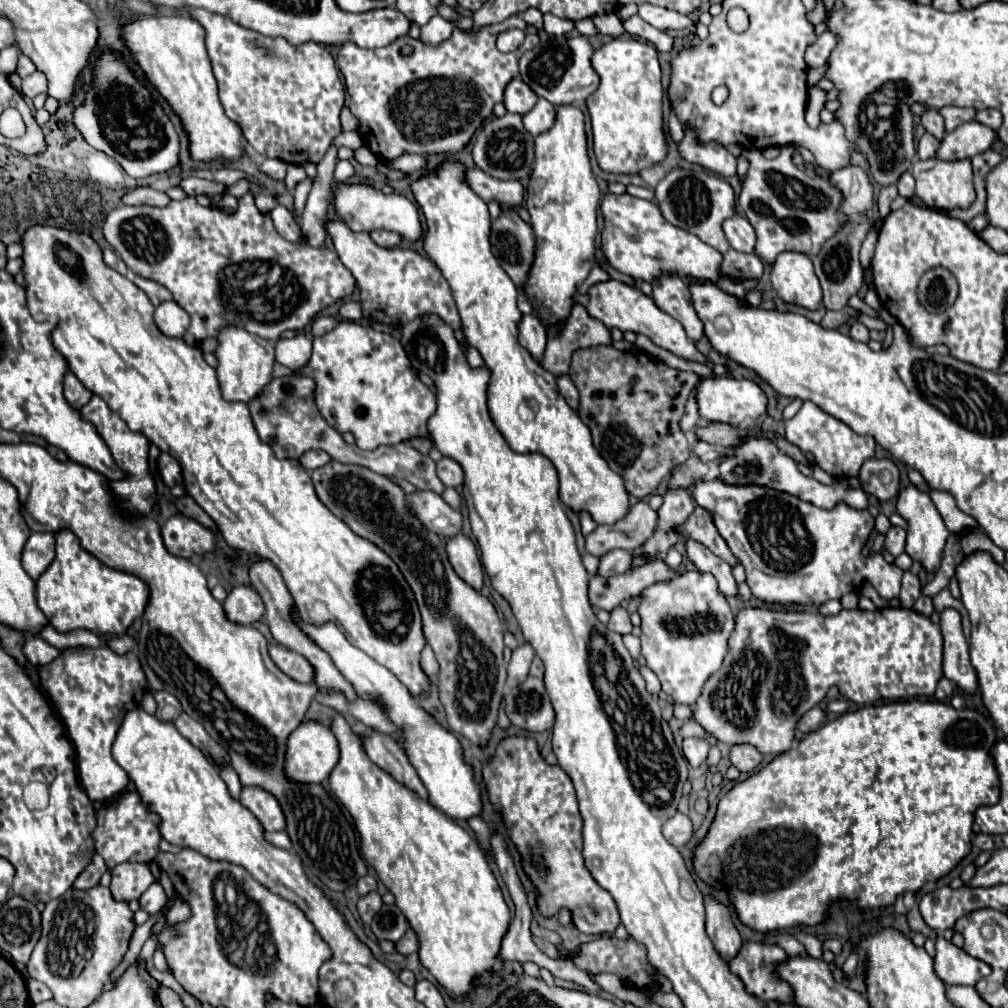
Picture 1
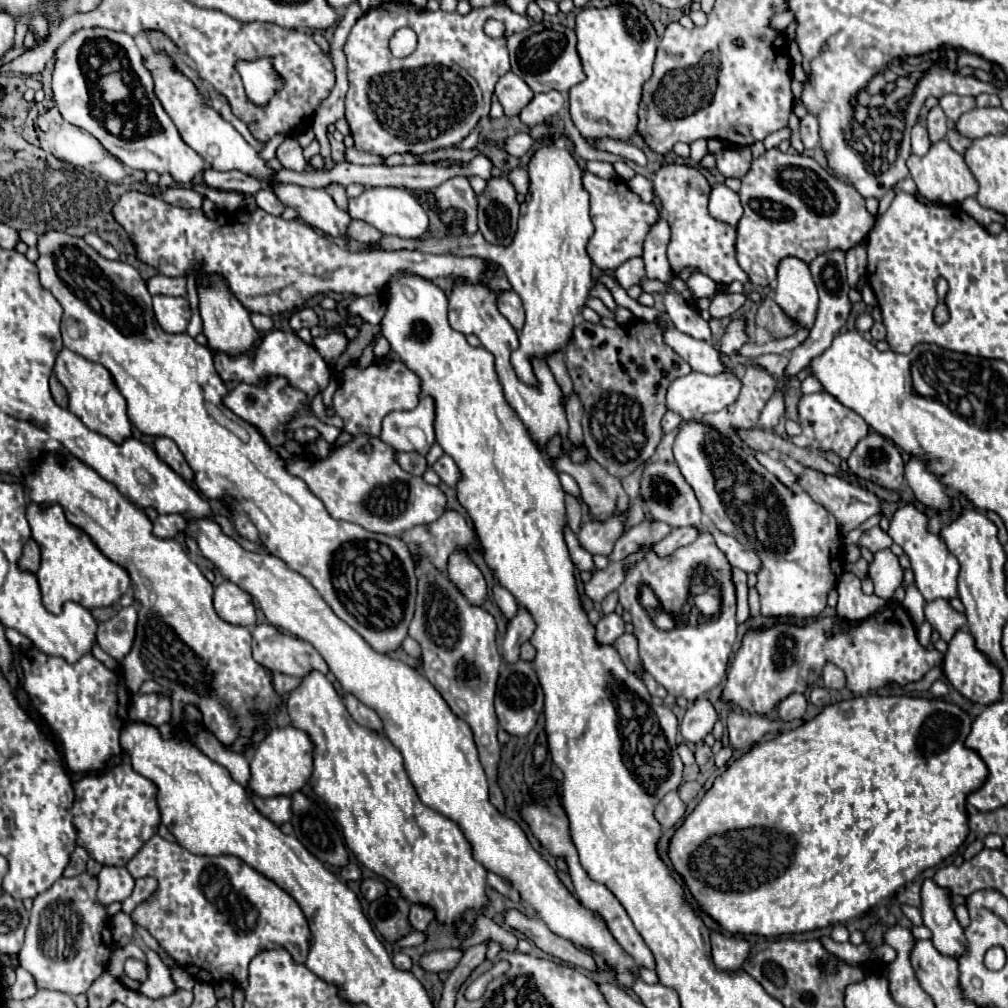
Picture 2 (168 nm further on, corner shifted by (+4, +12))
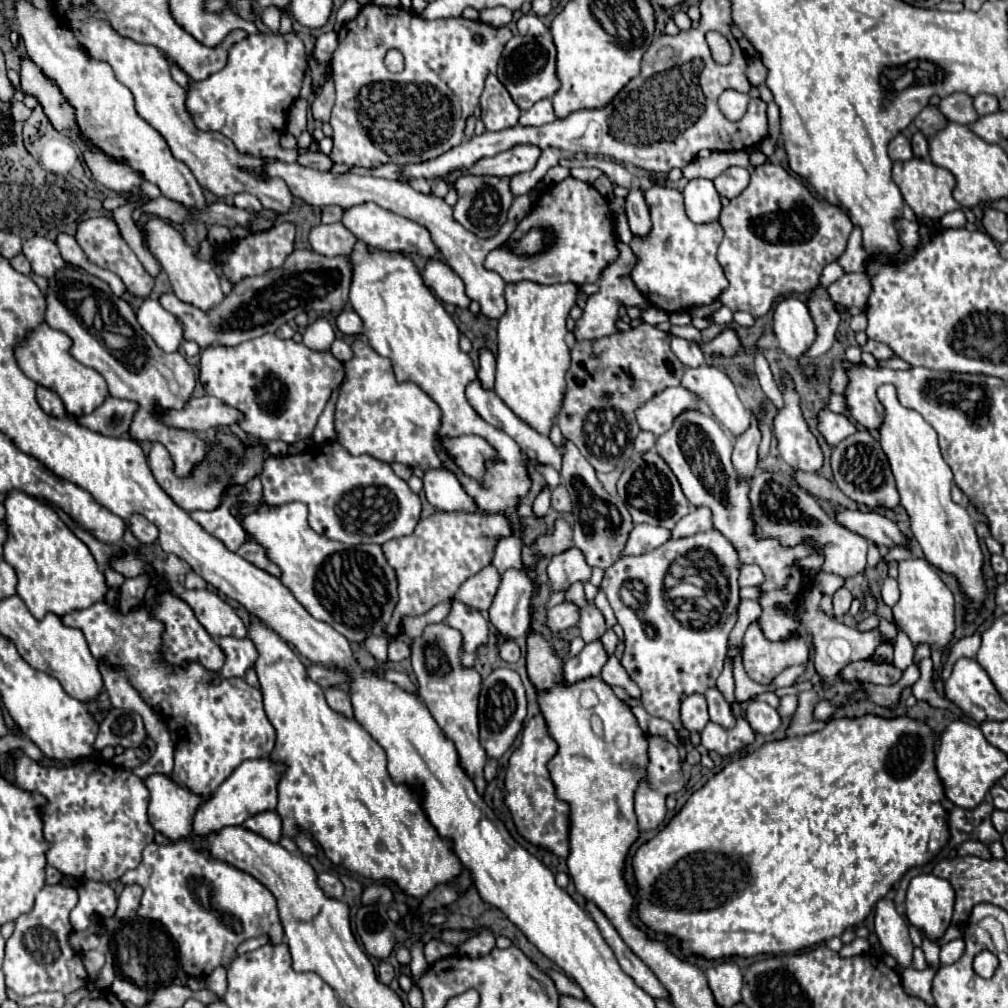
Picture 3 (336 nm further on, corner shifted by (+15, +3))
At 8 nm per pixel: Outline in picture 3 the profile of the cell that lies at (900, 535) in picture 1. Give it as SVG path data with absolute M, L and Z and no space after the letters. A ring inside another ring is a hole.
M761 471L753 477L749 489L751 501L751 519L759 539L777 539L781 547L795 547L807 541L813 541L815 555L823 557L821 571L835 573L839 577L855 577L867 567L867 541L841 527L813 495L801 489L793 477L783 473Z

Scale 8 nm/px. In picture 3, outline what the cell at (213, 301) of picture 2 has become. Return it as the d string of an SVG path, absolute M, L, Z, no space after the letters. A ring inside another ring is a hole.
M151 215L143 225L143 237L149 253L155 257L155 261L163 267L163 271L169 277L169 283L173 287L173 293L191 305L197 305L199 309L211 309L213 305L221 303L223 291L219 287L219 277L213 269L213 265L205 259L199 259L195 249L185 241L185 237L175 229L173 223Z

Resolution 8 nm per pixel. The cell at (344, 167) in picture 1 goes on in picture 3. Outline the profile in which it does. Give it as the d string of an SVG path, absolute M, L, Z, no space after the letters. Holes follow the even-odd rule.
M253 33L233 43L227 65L203 81L189 81L187 113L201 131L217 131L233 141L239 153L263 161L295 163L297 151L281 149L279 137L287 127L287 113L299 97L309 67L305 43L297 33Z

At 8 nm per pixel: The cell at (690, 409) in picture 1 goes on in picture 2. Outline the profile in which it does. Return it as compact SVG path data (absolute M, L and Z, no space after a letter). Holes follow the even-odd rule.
M666 412L664 414L664 420L662 420L662 428L664 428L664 432L672 432L674 428L678 428L682 424L682 418L680 418L680 414L676 414L676 412Z

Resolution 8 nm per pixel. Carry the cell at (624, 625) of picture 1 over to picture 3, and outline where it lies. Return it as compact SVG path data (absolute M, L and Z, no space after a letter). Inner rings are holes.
M601 641L585 645L585 649L573 657L567 659L561 667L561 683L563 685L573 685L577 681L583 681L587 677L599 677L601 667L607 663L605 649Z

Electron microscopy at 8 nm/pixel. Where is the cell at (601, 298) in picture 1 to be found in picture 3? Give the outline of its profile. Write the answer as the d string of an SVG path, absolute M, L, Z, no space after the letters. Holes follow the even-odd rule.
M701 365L697 369L685 369L681 385L699 397L731 437L739 437L749 429L749 411L739 401L729 377L717 367Z

